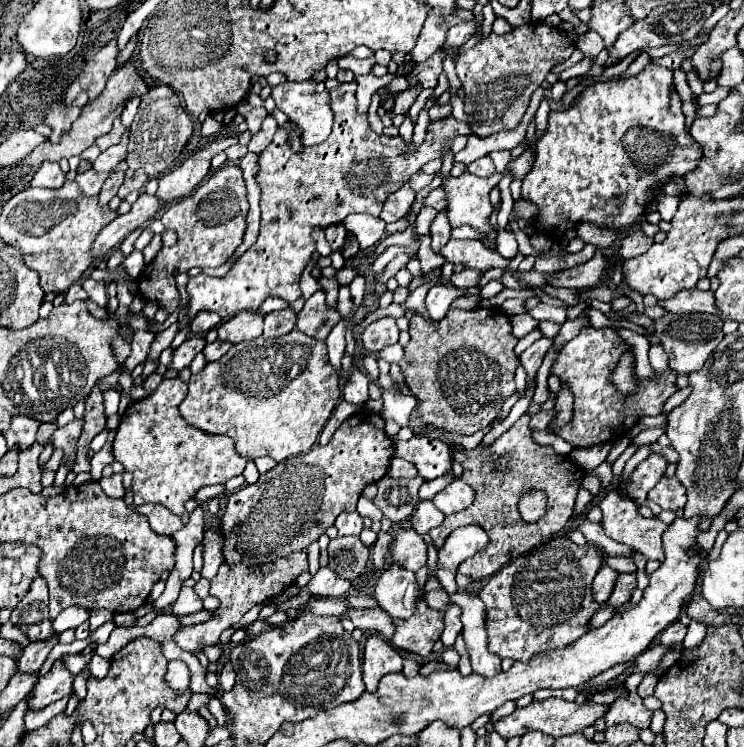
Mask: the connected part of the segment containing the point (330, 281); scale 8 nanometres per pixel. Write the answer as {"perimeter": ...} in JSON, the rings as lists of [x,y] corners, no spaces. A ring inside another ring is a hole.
{"perimeter":[[[319,278],[323,290],[327,292],[327,298],[329,298],[329,304],[331,306],[337,306],[337,292],[339,292],[339,286],[337,286],[337,280],[335,278]]]}

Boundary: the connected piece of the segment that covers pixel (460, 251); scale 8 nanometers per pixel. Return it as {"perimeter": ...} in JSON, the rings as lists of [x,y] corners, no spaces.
{"perimeter":[[[449,240],[441,248],[441,256],[455,264],[465,264],[467,268],[489,270],[489,268],[505,268],[509,260],[505,260],[497,250],[485,248],[479,240]]]}

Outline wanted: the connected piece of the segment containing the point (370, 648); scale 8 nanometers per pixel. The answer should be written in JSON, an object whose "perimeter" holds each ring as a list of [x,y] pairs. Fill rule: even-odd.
{"perimeter":[[[375,634],[365,642],[361,668],[365,690],[373,692],[377,690],[377,684],[385,674],[401,672],[401,656],[389,642],[381,640],[381,636]]]}

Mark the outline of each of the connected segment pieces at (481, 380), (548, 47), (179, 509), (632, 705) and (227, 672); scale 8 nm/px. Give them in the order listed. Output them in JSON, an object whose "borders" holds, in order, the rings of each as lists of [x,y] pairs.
{"borders":[[[[453,308],[441,322],[431,322],[421,314],[413,314],[409,322],[409,344],[403,348],[405,356],[399,362],[405,376],[405,386],[421,400],[421,406],[413,410],[413,418],[431,422],[441,430],[455,430],[457,434],[473,434],[473,424],[491,424],[499,414],[503,402],[515,392],[515,366],[517,356],[513,348],[517,338],[511,334],[509,316],[501,308]]],[[[529,22],[513,28],[509,34],[489,34],[471,50],[459,54],[457,76],[465,90],[465,114],[473,132],[487,138],[497,132],[515,130],[531,102],[533,92],[541,86],[555,64],[565,62],[575,50],[571,38],[559,28],[543,22]]],[[[171,378],[163,380],[149,396],[129,404],[113,440],[113,456],[133,476],[137,506],[147,502],[163,504],[187,524],[189,514],[185,512],[185,502],[191,500],[201,486],[223,484],[243,474],[247,460],[237,458],[231,438],[201,434],[201,430],[189,426],[181,418],[179,404],[185,394],[187,384],[179,378]]],[[[631,692],[627,698],[617,698],[611,706],[613,706],[613,710],[609,710],[609,714],[605,716],[607,728],[625,724],[625,722],[633,724],[635,728],[649,728],[651,712],[643,706],[637,692]]],[[[231,662],[225,664],[219,673],[219,688],[223,690],[223,692],[227,692],[227,690],[231,690],[235,685],[235,671]]]]}

